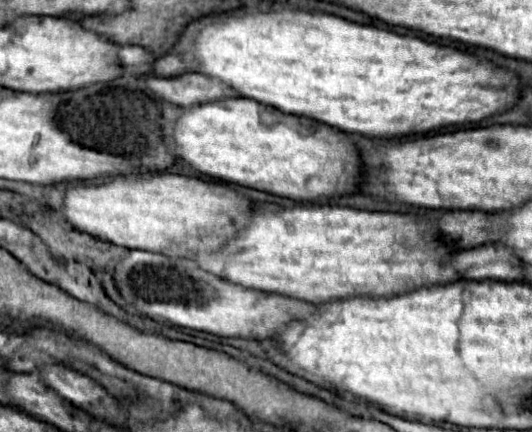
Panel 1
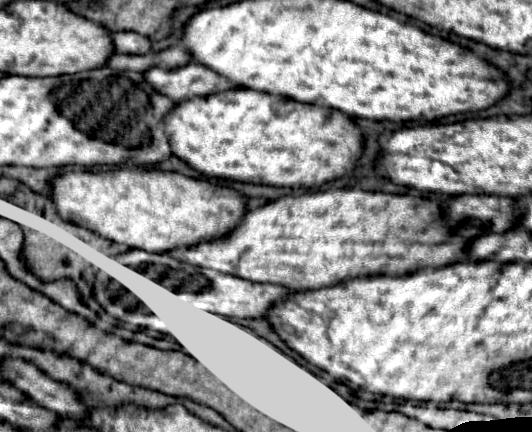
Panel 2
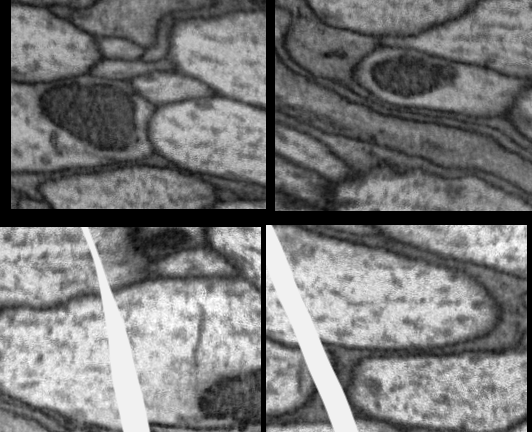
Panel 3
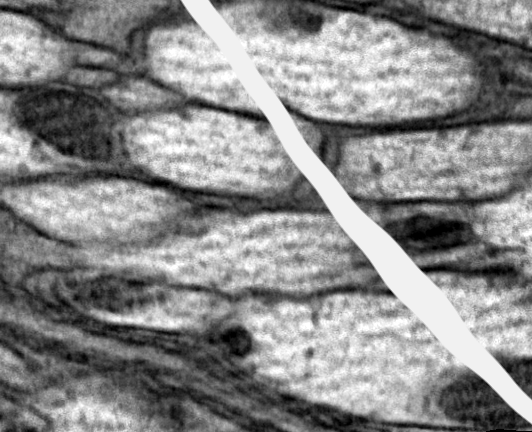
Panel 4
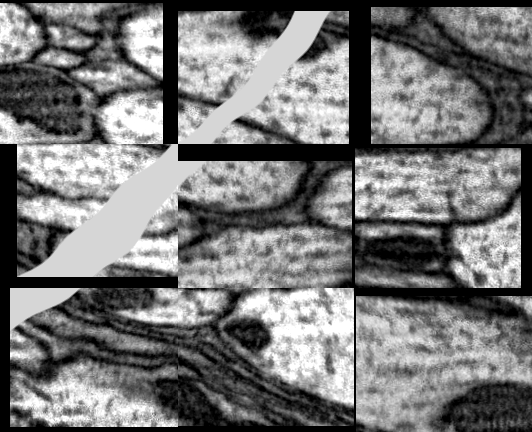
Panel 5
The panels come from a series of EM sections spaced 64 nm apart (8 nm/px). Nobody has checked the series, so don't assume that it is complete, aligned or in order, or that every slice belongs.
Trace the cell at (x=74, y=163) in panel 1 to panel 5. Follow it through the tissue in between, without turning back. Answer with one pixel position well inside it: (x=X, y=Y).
(x=25, y=105)

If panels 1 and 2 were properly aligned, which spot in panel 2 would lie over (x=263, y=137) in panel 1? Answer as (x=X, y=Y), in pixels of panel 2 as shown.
(x=275, y=130)

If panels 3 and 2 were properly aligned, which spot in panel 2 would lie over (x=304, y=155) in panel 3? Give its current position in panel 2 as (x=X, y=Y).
(x=17, y=379)

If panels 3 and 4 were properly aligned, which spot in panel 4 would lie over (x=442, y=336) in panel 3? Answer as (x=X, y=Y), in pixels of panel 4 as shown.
(x=444, y=108)

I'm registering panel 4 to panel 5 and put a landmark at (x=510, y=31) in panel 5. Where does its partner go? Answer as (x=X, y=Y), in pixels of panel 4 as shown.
(x=494, y=0)

